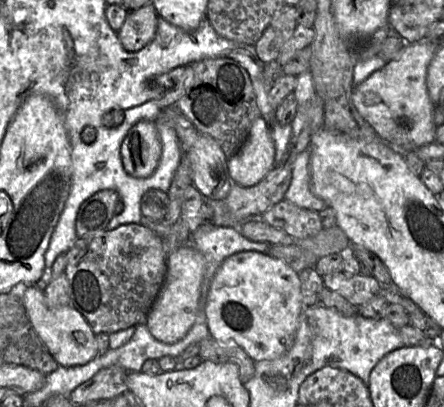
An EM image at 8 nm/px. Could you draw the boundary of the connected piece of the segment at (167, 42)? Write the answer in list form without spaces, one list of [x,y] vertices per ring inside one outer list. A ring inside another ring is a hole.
[[[159,17],[154,39],[141,49],[141,53],[137,55],[127,55],[124,52],[115,50],[116,45],[104,40],[103,35],[100,35],[100,46],[103,46],[99,49],[101,52],[111,52],[111,60],[114,68],[121,66],[119,68],[120,71],[131,72],[133,79],[127,84],[126,97],[130,97],[133,91],[140,90],[140,87],[144,87],[146,83],[149,83],[154,78],[166,74],[179,66],[187,66],[204,59],[222,57],[238,62],[250,76],[257,105],[261,113],[260,117],[263,117],[267,121],[271,131],[275,146],[275,165],[284,161],[292,135],[292,126],[291,124],[279,124],[274,120],[274,108],[269,102],[270,88],[266,87],[263,80],[264,63],[259,60],[254,45],[243,44],[221,37],[213,29],[207,18],[203,20],[196,30],[185,31]]]

